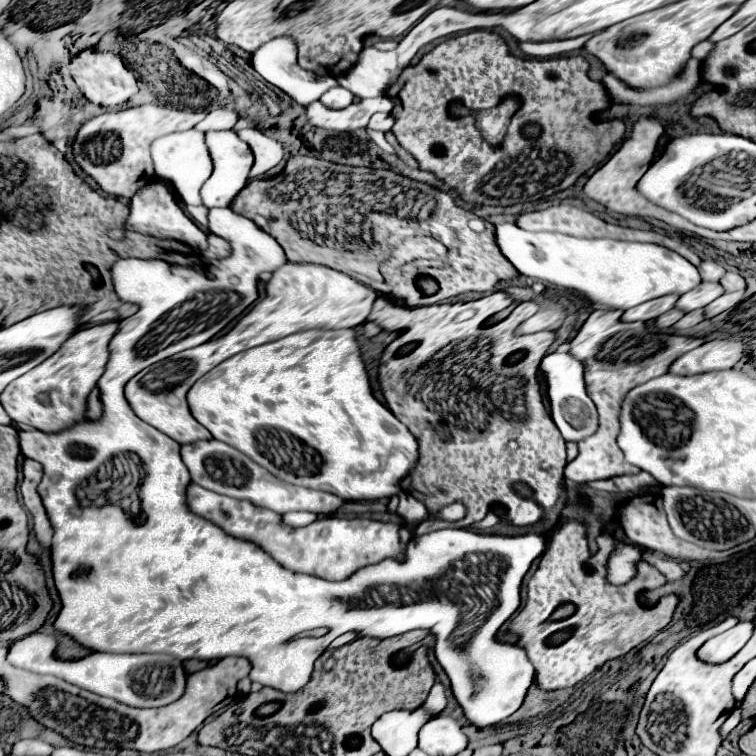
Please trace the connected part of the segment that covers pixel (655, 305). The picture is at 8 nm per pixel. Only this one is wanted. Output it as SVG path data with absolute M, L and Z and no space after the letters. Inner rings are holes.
M664 295L660 299L652 299L652 301L646 301L642 305L636 305L628 311L624 311L622 315L622 321L652 321L656 317L660 317L662 313L674 309L678 301L678 295Z

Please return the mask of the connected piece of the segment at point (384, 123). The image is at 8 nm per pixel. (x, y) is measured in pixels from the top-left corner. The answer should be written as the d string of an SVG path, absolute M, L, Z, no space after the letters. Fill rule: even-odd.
M375 113L368 124L372 130L382 131L384 133L391 131L394 125L394 118L391 113Z

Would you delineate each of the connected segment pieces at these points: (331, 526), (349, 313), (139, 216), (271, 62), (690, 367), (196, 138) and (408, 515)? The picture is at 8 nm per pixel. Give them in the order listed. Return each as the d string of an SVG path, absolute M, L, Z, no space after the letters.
M196 483L188 487L188 505L200 517L220 525L226 533L256 541L286 569L316 575L326 581L344 581L352 573L356 573L356 569L380 563L388 557L404 561L408 541L412 539L410 531L404 525L374 521L368 517L320 517L306 527L290 529L280 521L280 515L270 509L256 507L250 501L218 495Z
M286 263L272 273L272 279L266 285L266 297L258 301L226 335L214 337L212 341L176 353L140 371L126 385L126 399L142 421L160 429L180 445L210 439L212 435L192 417L186 401L188 389L200 377L204 377L208 371L212 371L216 365L236 353L282 339L304 329L358 327L368 319L376 297L376 291L368 285L362 285L350 275L344 275L330 267L312 263Z
M152 183L152 185L144 187L140 193L136 193L136 197L132 197L132 201L130 201L128 229L144 233L144 235L160 237L160 239L182 241L182 243L188 243L190 247L198 249L200 253L208 249L208 237L206 237L206 233L182 211L182 207L178 205L176 197L172 195L172 191L164 183Z
M276 37L272 41L268 41L266 45L262 45L256 53L252 53L252 67L272 85L276 85L278 89L282 89L284 93L288 93L294 101L298 101L300 105L310 105L312 101L320 99L328 89L334 87L334 77L330 75L316 75L310 73L306 69L302 69L296 63L296 43L290 37Z
M716 339L692 349L684 357L676 359L670 367L674 375L700 375L710 371L732 369L744 357L746 345L734 339Z
M190 129L182 133L164 135L152 143L152 159L158 177L168 181L186 205L202 205L200 189L204 181L208 181L208 177L212 175L212 157L208 153L204 133Z
M404 491L399 493L398 497L399 505L396 513L404 519L406 525L418 525L418 523L428 519L428 509L426 509L426 505L422 501L408 495L408 493L404 493Z

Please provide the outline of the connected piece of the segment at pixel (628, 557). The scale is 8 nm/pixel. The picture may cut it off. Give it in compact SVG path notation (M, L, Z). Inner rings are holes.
M614 539L614 551L608 557L608 575L606 581L610 585L622 587L638 573L638 563L642 561L644 549L620 539Z

